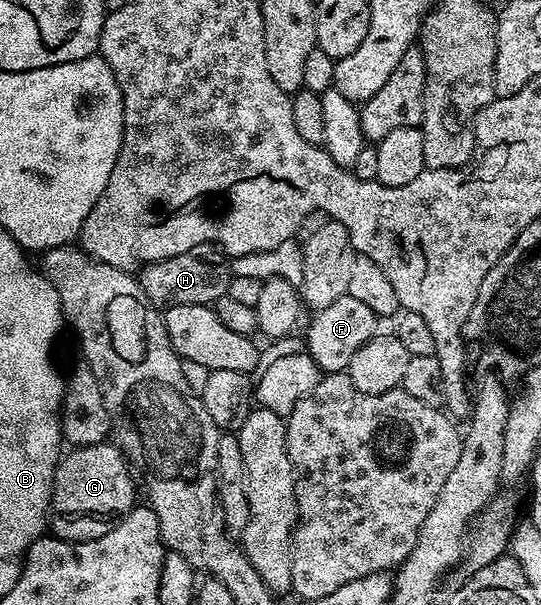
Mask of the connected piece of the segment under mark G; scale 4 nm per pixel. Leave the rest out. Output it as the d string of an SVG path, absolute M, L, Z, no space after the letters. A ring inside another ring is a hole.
M104 441L88 447L68 450L55 470L55 488L51 490L49 531L54 538L84 543L109 533L116 523L136 506L132 468L114 442Z

